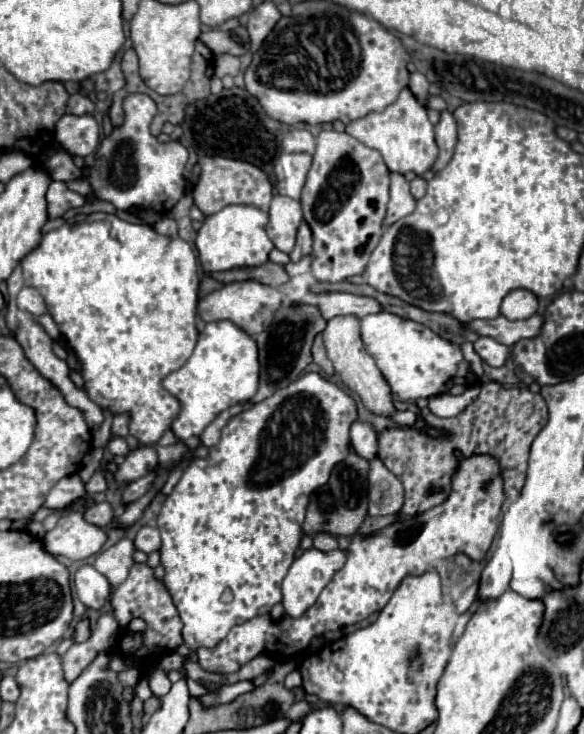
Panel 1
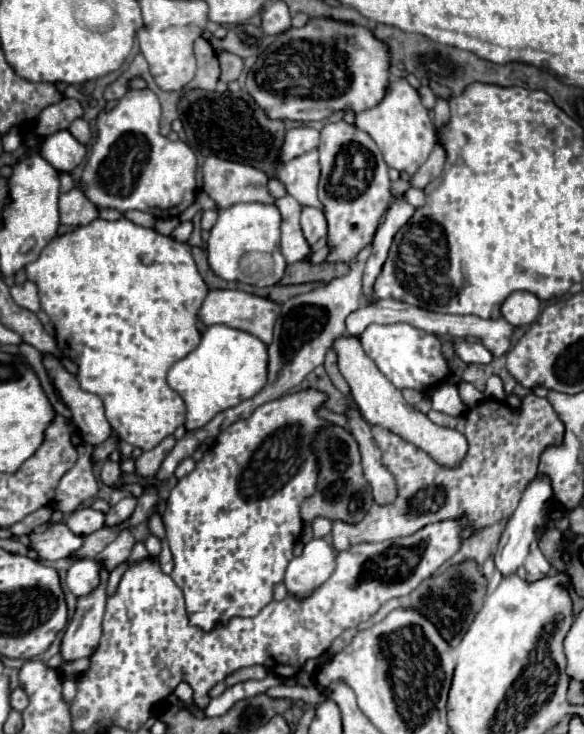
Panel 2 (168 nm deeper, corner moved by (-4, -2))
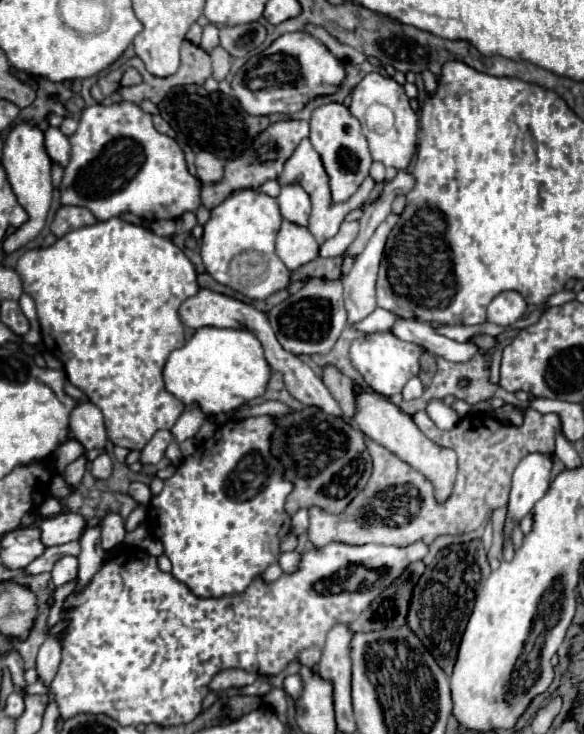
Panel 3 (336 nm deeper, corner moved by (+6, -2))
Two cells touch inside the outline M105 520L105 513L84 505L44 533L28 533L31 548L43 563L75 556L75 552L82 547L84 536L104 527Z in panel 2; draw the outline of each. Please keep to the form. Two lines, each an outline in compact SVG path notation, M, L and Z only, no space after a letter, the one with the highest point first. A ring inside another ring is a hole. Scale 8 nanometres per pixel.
M84 505L65 518L67 527L75 535L90 535L105 526L106 514Z
M65 521L52 525L44 533L28 534L31 548L37 552L43 563L75 556L84 540L84 536L72 533Z

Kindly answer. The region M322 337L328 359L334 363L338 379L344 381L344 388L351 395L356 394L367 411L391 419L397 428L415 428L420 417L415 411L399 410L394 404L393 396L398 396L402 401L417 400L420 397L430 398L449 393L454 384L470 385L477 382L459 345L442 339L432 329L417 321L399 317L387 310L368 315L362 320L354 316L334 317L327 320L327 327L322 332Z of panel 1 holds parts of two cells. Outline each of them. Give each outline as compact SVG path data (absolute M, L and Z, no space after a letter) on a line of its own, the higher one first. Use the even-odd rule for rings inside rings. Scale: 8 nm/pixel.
M383 310L360 320L363 345L378 369L388 381L393 396L402 401L430 398L449 393L456 385L477 382L470 365L463 356L461 347L438 336L432 329Z
M339 316L327 320L327 327L322 332L324 347L328 359L334 363L334 369L338 373L338 379L344 381L351 395L356 394L361 399L367 411L375 415L381 415L396 423L397 428L415 428L420 420L419 414L411 410L399 410L393 400L393 393L388 381L378 369L376 362L368 355L363 345L360 332L360 320L354 316Z

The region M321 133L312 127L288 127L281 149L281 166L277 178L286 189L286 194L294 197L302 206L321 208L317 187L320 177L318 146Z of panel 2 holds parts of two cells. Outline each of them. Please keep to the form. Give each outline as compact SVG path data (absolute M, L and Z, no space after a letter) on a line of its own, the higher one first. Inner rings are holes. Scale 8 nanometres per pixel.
M288 127L281 149L281 162L286 162L317 149L321 133L312 127Z
M317 149L304 155L281 162L277 178L286 189L286 194L294 197L302 206L321 208L317 187L320 177L319 153Z

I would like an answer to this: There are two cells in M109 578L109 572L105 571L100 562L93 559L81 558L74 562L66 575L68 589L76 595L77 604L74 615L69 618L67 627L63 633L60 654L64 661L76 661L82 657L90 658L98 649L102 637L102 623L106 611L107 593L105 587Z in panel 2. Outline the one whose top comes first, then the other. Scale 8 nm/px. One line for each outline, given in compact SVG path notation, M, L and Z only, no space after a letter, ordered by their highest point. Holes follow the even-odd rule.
M81 558L70 566L66 575L66 583L76 598L89 595L99 586L100 566L100 562L85 558Z
M99 568L99 586L89 595L77 598L74 615L69 618L63 633L60 654L64 661L90 658L98 649L102 637L102 623L106 611L105 587L109 572Z

